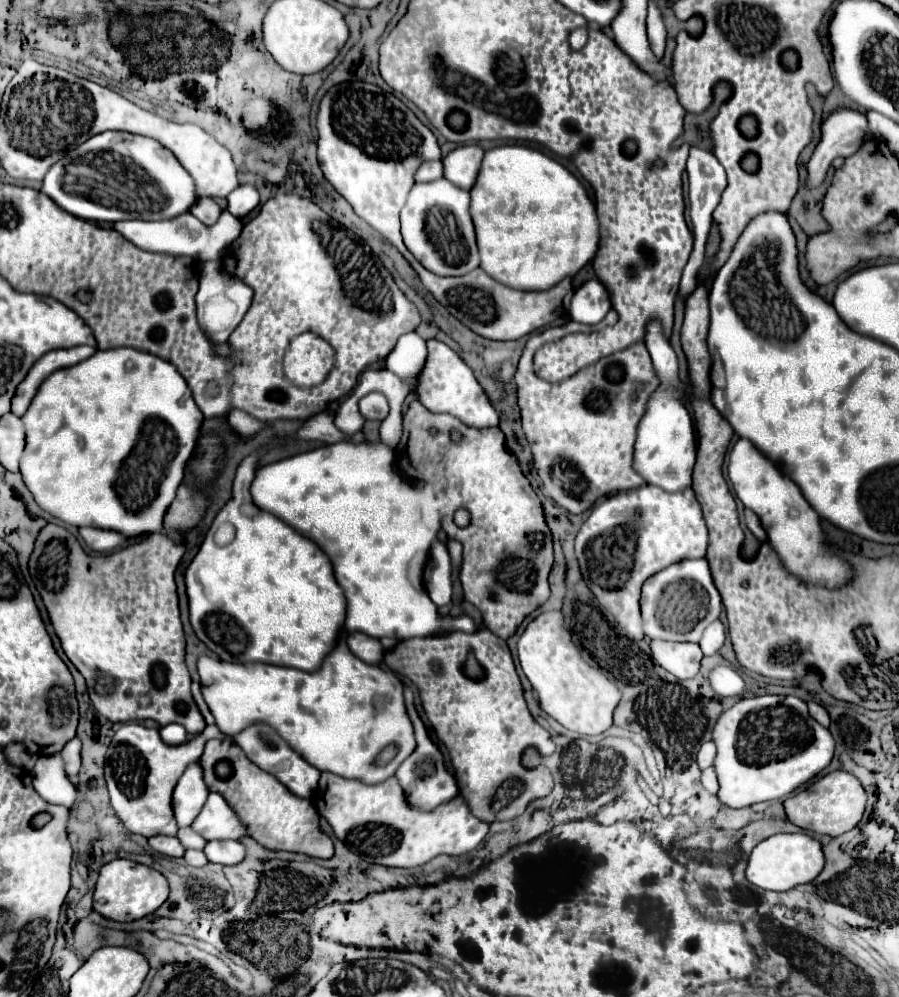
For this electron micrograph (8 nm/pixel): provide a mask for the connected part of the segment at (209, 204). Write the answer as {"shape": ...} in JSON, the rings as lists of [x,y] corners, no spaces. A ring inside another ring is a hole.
{"shape":[[[200,197],[190,209],[199,220],[202,220],[205,225],[212,226],[218,220],[222,208],[214,201],[213,198]]]}

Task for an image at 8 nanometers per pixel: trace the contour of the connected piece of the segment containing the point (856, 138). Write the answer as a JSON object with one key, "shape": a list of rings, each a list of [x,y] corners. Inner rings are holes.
{"shape":[[[836,110],[822,122],[822,140],[818,142],[810,162],[804,186],[808,190],[818,188],[836,156],[852,156],[868,136],[866,116],[854,110]]]}

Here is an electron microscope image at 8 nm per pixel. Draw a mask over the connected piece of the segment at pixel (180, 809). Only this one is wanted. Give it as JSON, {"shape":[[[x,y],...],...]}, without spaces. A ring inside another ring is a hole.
{"shape":[[[198,762],[190,764],[182,778],[178,780],[172,794],[172,810],[178,826],[190,826],[194,816],[198,816],[202,804],[206,802],[208,788],[202,780],[202,768]]]}

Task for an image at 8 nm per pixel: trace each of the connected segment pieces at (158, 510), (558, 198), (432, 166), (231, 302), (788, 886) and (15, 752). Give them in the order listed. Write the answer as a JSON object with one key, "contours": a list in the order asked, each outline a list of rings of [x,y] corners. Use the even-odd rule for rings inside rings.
{"contours":[[[[92,346],[52,350],[44,354],[30,368],[26,378],[18,384],[16,394],[12,398],[12,412],[16,416],[22,416],[26,412],[22,416],[26,430],[26,448],[20,458],[20,474],[24,478],[26,488],[38,502],[38,506],[66,524],[78,528],[94,526],[106,530],[120,530],[126,536],[164,532],[162,520],[170,504],[150,504],[150,500],[168,498],[170,502],[174,498],[184,478],[184,468],[194,450],[204,416],[198,410],[186,380],[178,374],[174,364],[134,348],[112,348],[112,350],[98,350],[96,354],[94,352],[96,348]],[[126,362],[134,362],[134,366],[126,368]],[[164,472],[168,474],[168,486],[162,480]]],[[[498,146],[484,154],[476,184],[470,190],[470,216],[476,226],[480,268],[494,280],[518,290],[546,290],[566,276],[574,276],[594,258],[600,240],[598,216],[582,184],[556,160],[524,146]]],[[[424,162],[414,174],[416,182],[432,182],[438,178],[442,178],[442,162]]],[[[206,264],[200,274],[200,290],[196,294],[196,306],[198,306],[198,324],[204,330],[206,338],[214,344],[224,344],[228,336],[234,332],[234,328],[242,322],[246,310],[252,302],[252,288],[246,286],[242,280],[228,276],[220,270],[218,264]]],[[[774,834],[754,846],[746,868],[746,878],[758,888],[784,892],[792,890],[798,884],[812,882],[822,872],[822,868],[824,854],[818,840],[808,834]]],[[[8,744],[8,746],[4,748],[4,756],[6,756],[6,760],[8,760],[10,764],[20,766],[20,768],[24,768],[24,770],[32,770],[32,766],[34,766],[36,760],[38,760],[38,756],[36,756],[36,754],[34,754],[34,756],[28,754],[22,744]]]]}

